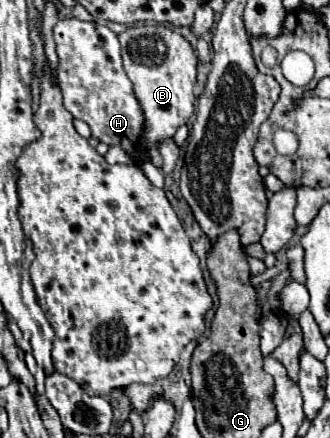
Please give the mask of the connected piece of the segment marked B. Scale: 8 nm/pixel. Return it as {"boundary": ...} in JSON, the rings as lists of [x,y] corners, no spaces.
{"boundary":[[[135,25],[119,35],[123,67],[127,77],[135,85],[135,95],[141,101],[145,113],[145,145],[153,159],[153,165],[161,169],[159,145],[173,137],[175,131],[189,121],[195,109],[193,85],[197,81],[197,53],[191,43],[167,25]]]}

